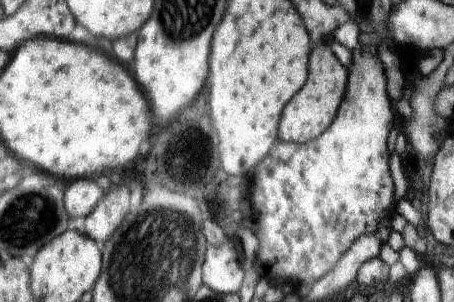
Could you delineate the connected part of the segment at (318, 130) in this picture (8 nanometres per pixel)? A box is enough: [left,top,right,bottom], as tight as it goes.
[278,44,348,144]

